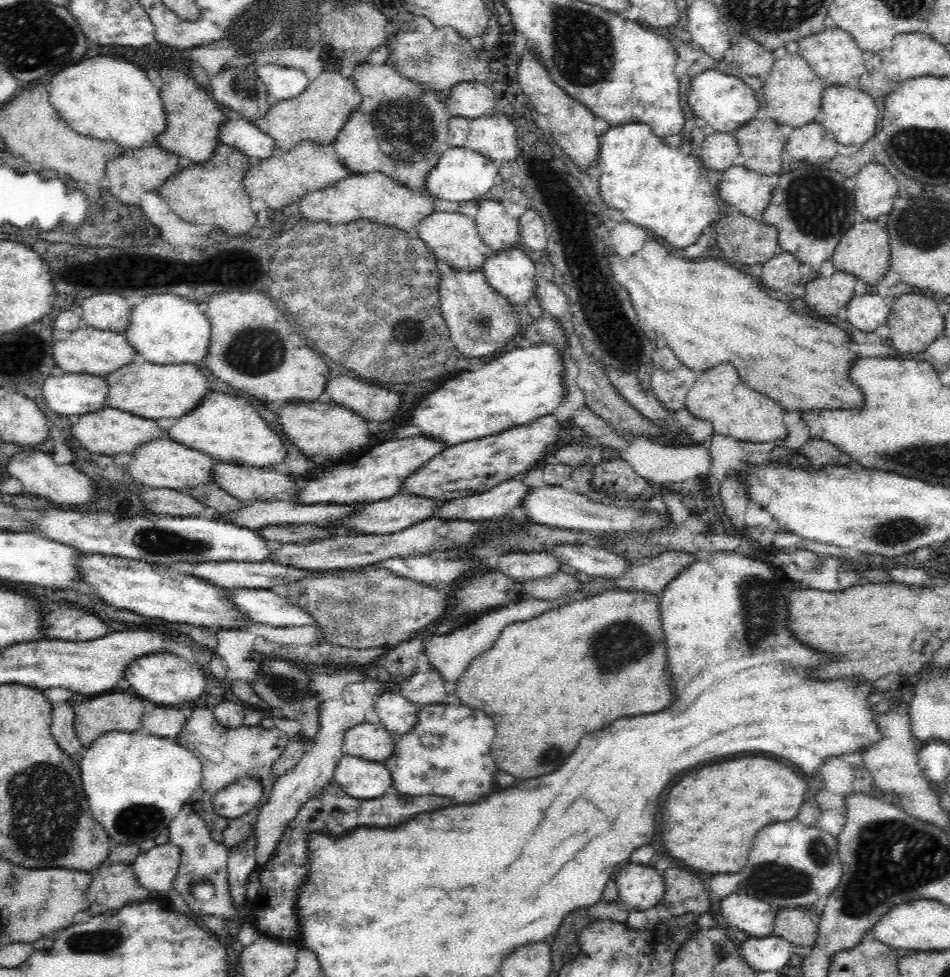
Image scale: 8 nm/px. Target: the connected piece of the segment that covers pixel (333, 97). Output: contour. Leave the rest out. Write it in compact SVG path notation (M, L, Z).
M322 71L309 82L304 92L290 100L277 101L275 105L270 105L263 115L254 119L254 124L274 139L277 153L292 149L300 140L332 145L341 128L344 128L349 114L360 104L361 96L352 77L343 76L340 72Z

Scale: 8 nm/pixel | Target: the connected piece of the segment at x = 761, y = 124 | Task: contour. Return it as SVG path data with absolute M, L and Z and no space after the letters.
M752 119L734 132L740 154L746 168L754 172L764 172L764 176L780 174L784 163L780 156L785 148L785 140L774 119Z

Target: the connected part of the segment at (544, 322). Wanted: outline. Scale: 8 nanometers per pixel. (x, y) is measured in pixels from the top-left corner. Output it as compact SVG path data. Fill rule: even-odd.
M544 315L536 319L530 326L525 327L524 335L527 339L527 345L539 345L542 343L554 345L556 351L562 357L562 362L565 362L563 357L563 350L566 347L564 329L560 327L554 317Z

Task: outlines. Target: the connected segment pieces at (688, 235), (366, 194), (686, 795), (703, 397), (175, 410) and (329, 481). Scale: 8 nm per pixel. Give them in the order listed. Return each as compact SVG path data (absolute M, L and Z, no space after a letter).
M628 123L611 126L599 137L598 190L602 200L622 212L622 216L638 226L644 226L656 236L666 238L674 248L686 248L694 244L706 226L718 220L718 202L712 193L708 177L702 172L704 167L699 157L680 154L679 149L668 146L662 137L656 135L652 127L644 123Z
M383 172L350 174L336 184L305 194L296 204L296 211L306 221L326 220L332 225L350 220L375 221L378 224L394 224L404 232L415 232L419 224L434 212L434 203L422 194L422 190L408 189L386 176Z
M740 758L702 768L682 778L662 810L662 842L686 866L712 872L740 872L756 832L776 820L794 820L808 787L790 768L766 758Z
M730 363L717 364L698 377L687 393L685 409L694 417L712 423L716 435L728 435L754 444L787 437L786 411L770 397L744 385L735 365Z
M148 361L130 362L106 373L103 378L108 389L106 392L107 407L154 421L162 418L178 420L190 410L196 409L204 398L212 393L207 378L193 363L161 365Z
M408 437L392 439L384 444L370 448L364 456L338 464L322 474L314 474L308 484L298 492L298 502L302 504L351 505L372 503L392 498L400 493L400 484L410 473L416 472L430 458L447 447L442 442L433 442L430 438Z

